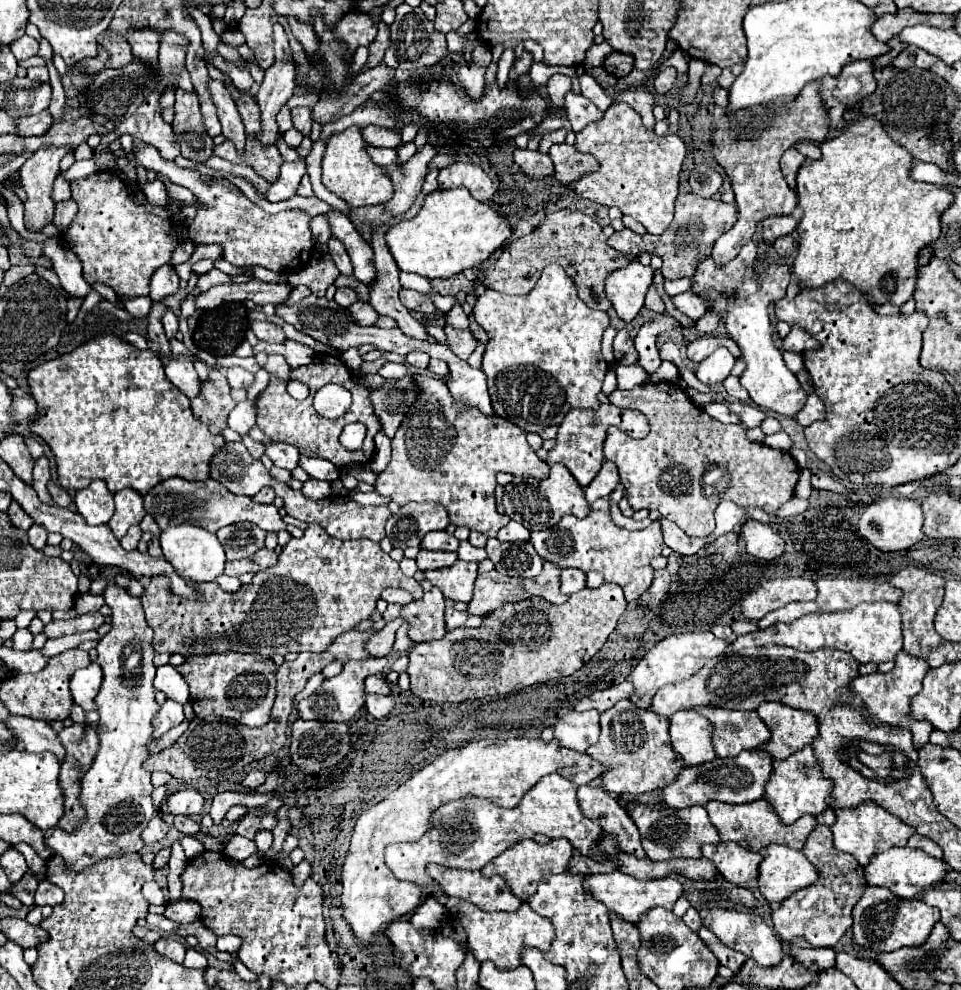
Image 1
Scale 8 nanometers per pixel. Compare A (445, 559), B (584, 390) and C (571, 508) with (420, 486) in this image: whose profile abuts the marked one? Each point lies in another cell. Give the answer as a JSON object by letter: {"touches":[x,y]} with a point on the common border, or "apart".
{"A":"apart","B":{"touches":[511,422]},"C":{"touches":[534,477]}}

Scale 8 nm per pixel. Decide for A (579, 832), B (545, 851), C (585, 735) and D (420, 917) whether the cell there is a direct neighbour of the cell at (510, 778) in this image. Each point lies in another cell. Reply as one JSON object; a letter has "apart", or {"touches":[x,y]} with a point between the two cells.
{"A":{"touches":[456,799]},"B":"apart","C":{"touches":[568,748]},"D":{"touches":[419,904]}}

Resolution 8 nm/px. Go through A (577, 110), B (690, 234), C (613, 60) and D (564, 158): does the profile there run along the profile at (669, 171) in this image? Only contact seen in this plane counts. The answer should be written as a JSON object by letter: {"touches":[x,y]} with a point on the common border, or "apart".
{"A":{"touches":[591,122]},"B":{"touches":[670,221]},"C":"apart","D":{"touches":[587,172]}}

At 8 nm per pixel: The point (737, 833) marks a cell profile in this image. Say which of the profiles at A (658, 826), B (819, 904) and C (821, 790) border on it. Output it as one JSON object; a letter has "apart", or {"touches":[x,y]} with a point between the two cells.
{"A":{"touches":[712,823]},"B":{"touches":[808,837]},"C":{"touches":[780,817]}}

